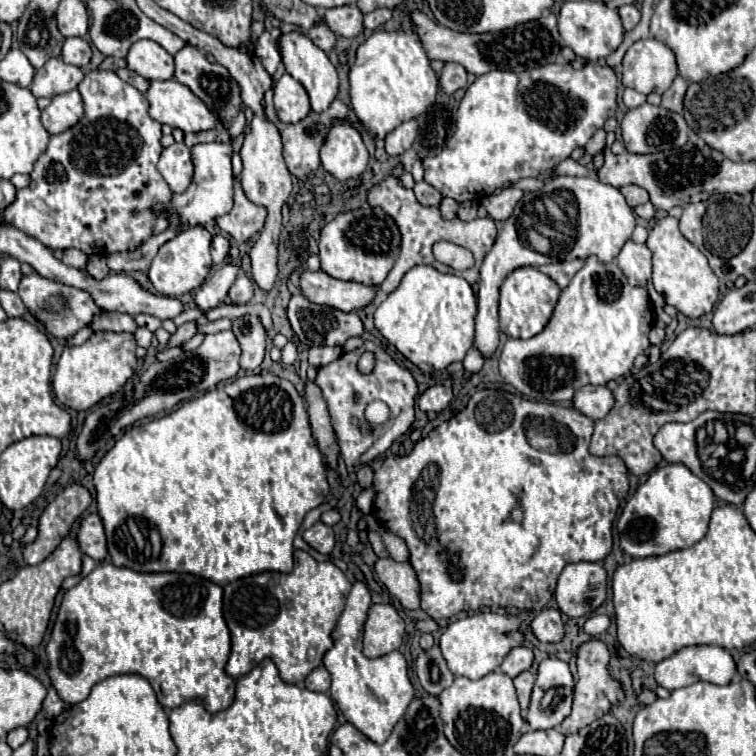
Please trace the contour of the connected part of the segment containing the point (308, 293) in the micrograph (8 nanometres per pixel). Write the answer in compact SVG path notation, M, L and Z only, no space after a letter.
M304 269L300 273L302 295L318 305L330 305L340 311L356 311L366 307L376 297L376 287L366 287L354 281L340 281L324 271Z

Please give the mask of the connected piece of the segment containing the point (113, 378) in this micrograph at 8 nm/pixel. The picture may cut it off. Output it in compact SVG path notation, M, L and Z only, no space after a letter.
M94 333L80 347L66 347L52 375L56 401L74 411L86 411L106 395L116 393L134 375L136 339L130 333Z

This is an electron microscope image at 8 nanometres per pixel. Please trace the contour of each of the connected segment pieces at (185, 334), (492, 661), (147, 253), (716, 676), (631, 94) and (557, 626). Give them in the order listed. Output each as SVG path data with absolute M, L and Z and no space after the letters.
M194 321L184 323L184 325L180 325L180 327L176 329L176 333L170 335L170 341L166 343L166 347L180 347L180 345L184 345L186 341L192 339L194 333L196 333L196 323L194 323Z
M482 611L482 613L474 613L466 619L460 619L460 621L454 621L452 625L448 625L448 629L442 633L438 645L446 659L448 669L454 675L464 675L468 679L480 679L486 673L496 671L500 667L500 663L504 661L506 653L514 645L522 645L522 643L524 643L522 623L518 617Z
M168 227L164 233L150 237L142 247L138 247L134 251L112 253L112 255L106 257L108 259L108 267L112 271L116 271L116 273L120 273L120 271L124 271L124 273L144 271L146 273L148 267L150 267L150 263L152 263L152 259L154 259L154 255L156 255L156 251L158 251L158 247L164 245L166 241L170 241L176 233L178 233L178 229Z
M718 645L684 647L676 655L660 661L656 665L656 673L654 673L656 683L670 689L670 691L692 685L692 683L698 683L698 681L708 681L708 683L714 683L714 685L728 685L734 675L736 675L736 665L734 665L732 655L724 647L718 647Z
M624 89L624 95L622 95L622 101L626 105L626 109L636 109L640 107L642 103L646 103L646 97L634 89Z
M542 609L530 623L532 633L540 639L540 641L560 641L564 635L564 623L560 617L560 611L556 609Z

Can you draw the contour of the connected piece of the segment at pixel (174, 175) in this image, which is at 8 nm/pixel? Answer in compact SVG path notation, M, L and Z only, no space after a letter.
M172 143L170 147L164 147L158 161L158 171L174 193L184 193L194 173L190 149L184 143Z

